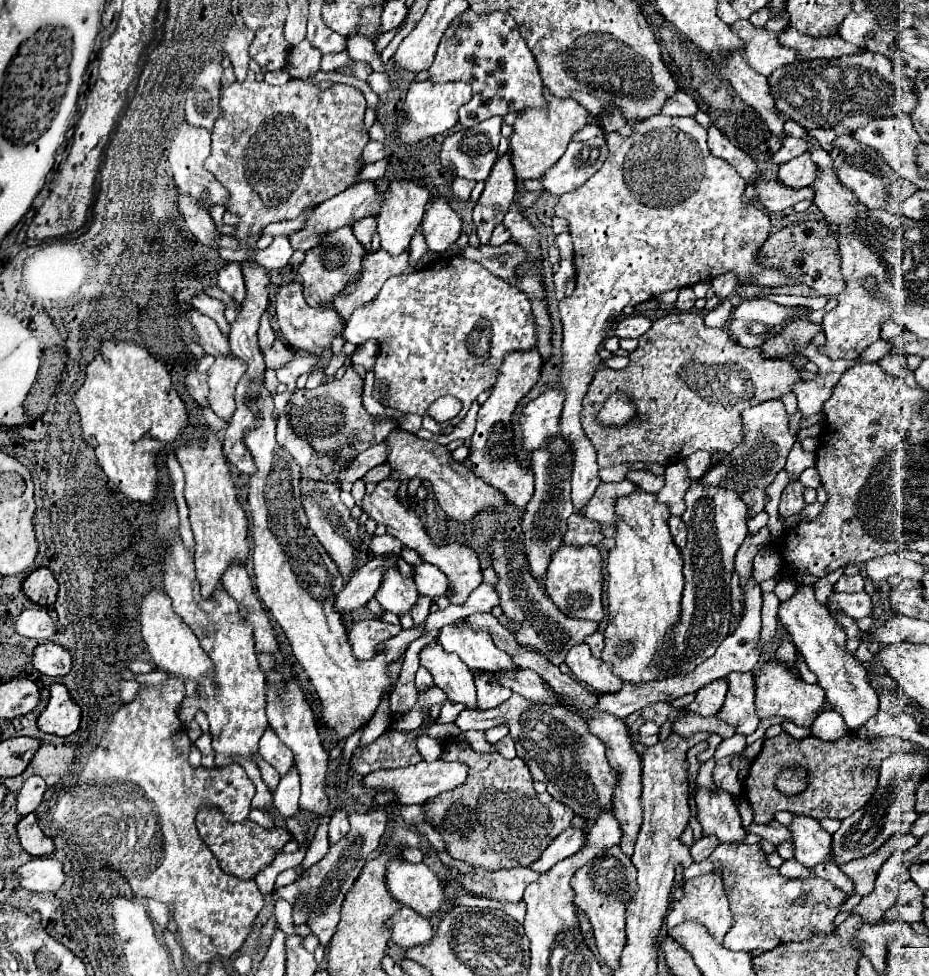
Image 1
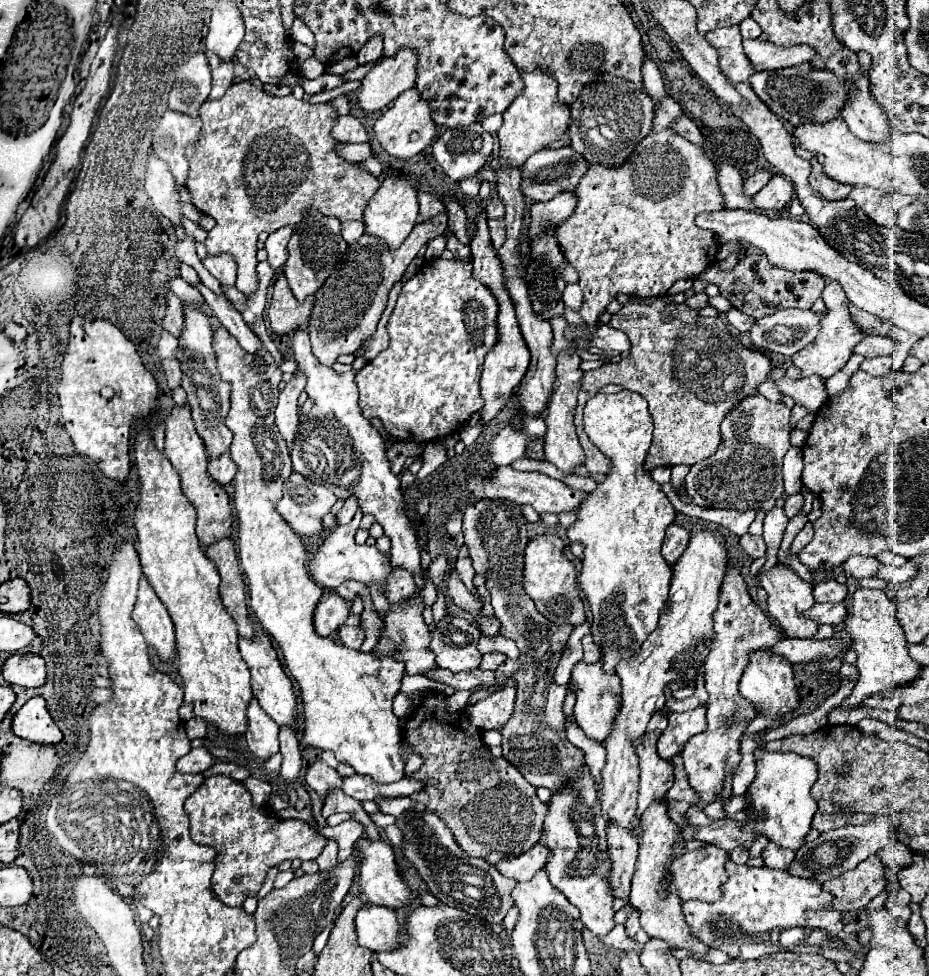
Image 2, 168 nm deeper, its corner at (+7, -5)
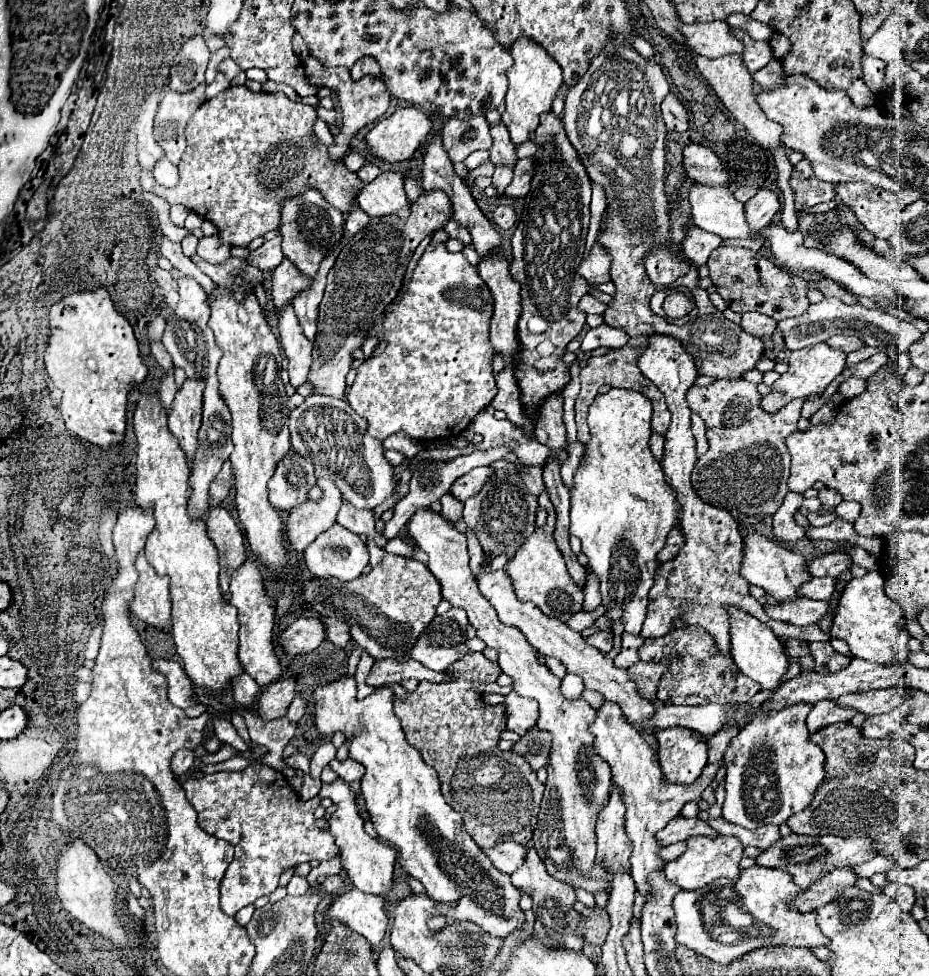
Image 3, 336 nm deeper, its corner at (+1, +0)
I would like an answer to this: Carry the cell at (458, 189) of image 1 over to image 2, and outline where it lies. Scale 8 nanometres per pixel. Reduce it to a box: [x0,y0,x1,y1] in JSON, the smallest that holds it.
[460,176,480,196]

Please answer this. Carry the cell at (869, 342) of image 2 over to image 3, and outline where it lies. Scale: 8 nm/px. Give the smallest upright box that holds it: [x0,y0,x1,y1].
[826,335,866,353]

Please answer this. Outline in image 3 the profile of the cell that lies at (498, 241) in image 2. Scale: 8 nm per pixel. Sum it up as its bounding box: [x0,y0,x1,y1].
[492,205,516,231]

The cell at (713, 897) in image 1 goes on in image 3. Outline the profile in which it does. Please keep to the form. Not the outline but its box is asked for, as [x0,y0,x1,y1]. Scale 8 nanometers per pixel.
[664,835,744,891]

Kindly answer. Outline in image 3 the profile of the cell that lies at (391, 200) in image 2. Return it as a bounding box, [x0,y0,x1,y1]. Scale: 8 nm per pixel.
[358,171,410,219]

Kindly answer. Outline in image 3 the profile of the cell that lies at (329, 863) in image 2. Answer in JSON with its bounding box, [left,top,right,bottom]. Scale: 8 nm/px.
[306,857,342,887]

